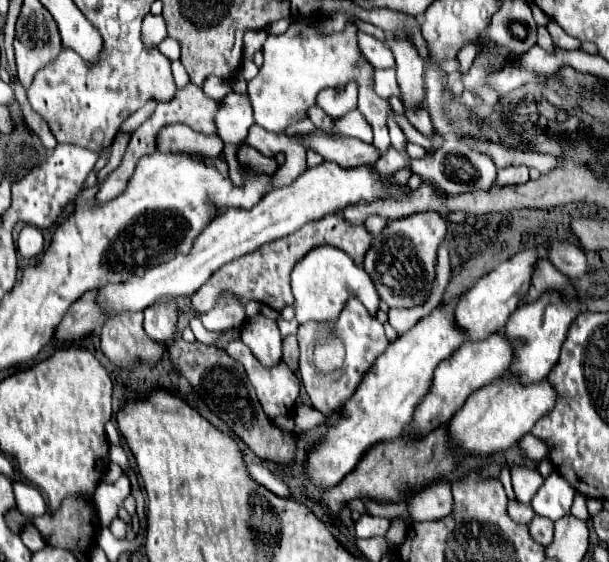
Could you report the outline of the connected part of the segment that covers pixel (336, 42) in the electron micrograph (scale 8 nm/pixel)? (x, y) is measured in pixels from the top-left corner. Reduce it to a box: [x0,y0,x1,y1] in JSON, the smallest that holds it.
[248,18,442,156]

